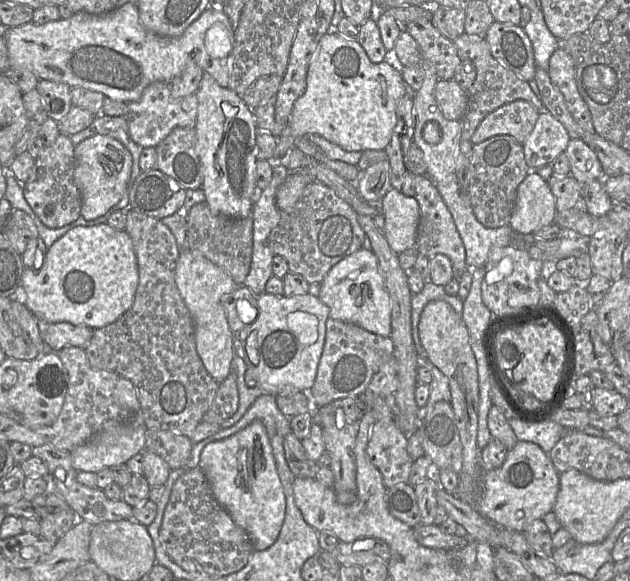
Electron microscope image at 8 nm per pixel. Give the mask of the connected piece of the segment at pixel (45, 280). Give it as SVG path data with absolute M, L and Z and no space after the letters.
M107 222L70 229L47 250L42 268L25 268L21 278L27 294L25 305L36 319L49 323L68 322L91 329L111 324L128 311L133 305L138 282L138 264L131 237L124 229L117 230Z

